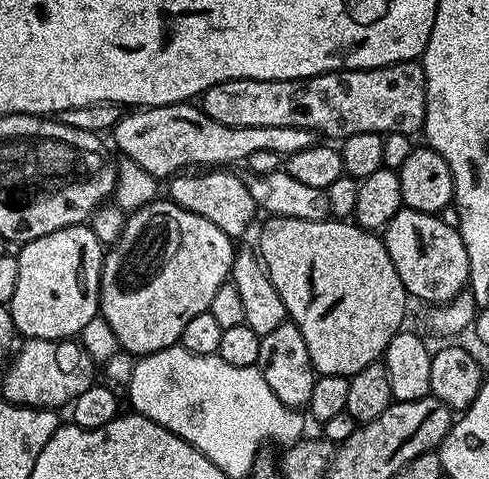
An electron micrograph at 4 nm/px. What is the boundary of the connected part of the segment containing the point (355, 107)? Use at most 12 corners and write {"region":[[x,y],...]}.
{"region":[[418,61],[201,95],[237,128],[418,135]]}

